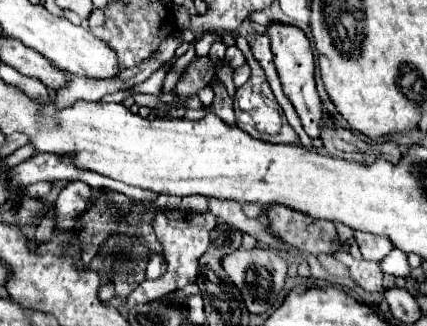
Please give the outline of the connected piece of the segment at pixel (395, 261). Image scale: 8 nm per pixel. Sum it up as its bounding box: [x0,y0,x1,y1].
[382,249,410,279]

